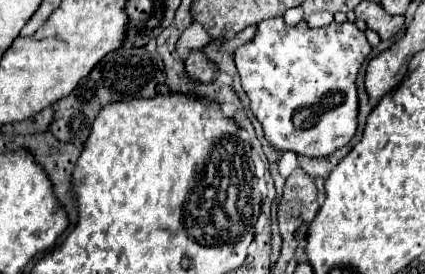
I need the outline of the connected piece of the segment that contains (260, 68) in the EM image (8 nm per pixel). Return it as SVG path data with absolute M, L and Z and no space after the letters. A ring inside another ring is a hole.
M283 17L265 19L259 23L257 33L251 41L237 47L235 65L243 83L243 89L249 95L251 111L261 121L265 139L277 151L295 151L307 157L325 157L335 149L347 145L357 131L359 115L359 97L357 97L357 73L371 53L371 45L365 39L365 33L359 31L353 23L329 23L325 27L311 29L305 21L297 25L287 25Z

